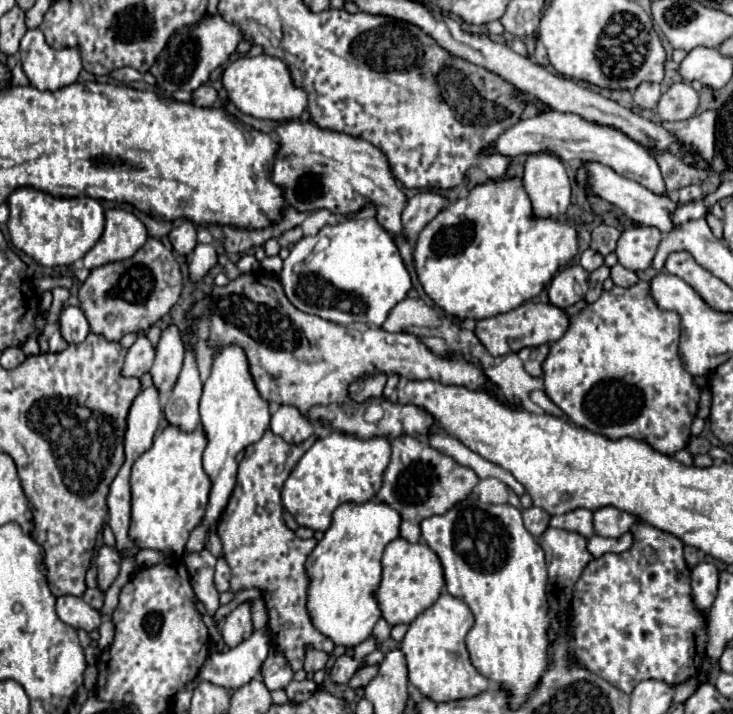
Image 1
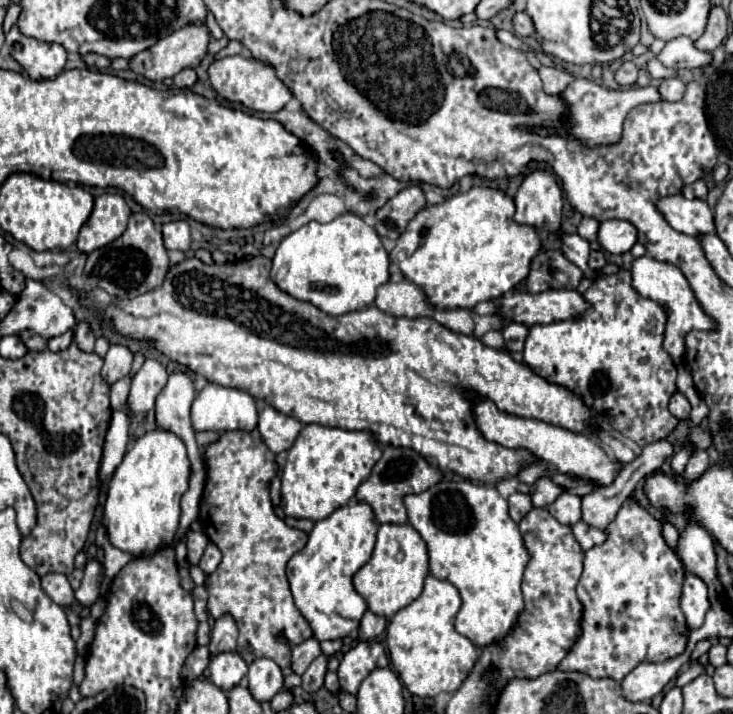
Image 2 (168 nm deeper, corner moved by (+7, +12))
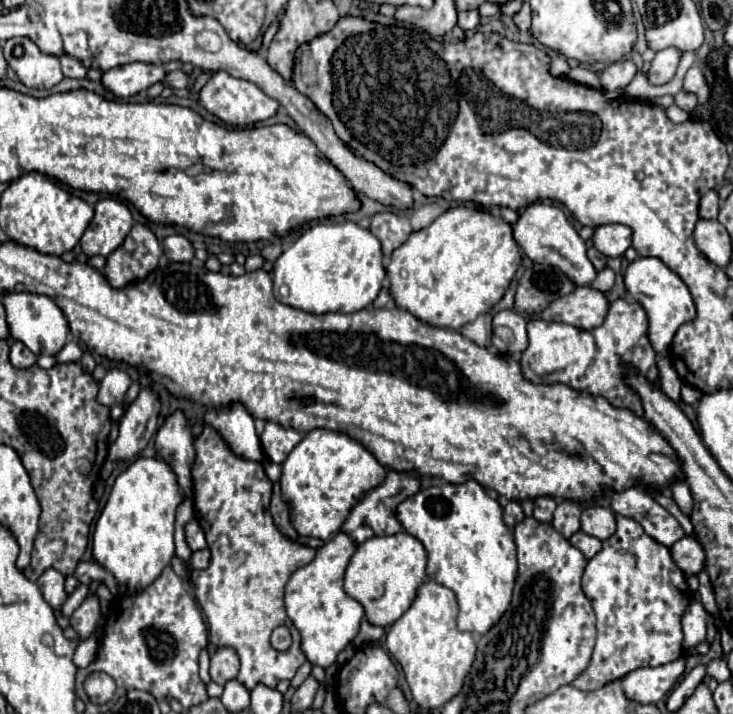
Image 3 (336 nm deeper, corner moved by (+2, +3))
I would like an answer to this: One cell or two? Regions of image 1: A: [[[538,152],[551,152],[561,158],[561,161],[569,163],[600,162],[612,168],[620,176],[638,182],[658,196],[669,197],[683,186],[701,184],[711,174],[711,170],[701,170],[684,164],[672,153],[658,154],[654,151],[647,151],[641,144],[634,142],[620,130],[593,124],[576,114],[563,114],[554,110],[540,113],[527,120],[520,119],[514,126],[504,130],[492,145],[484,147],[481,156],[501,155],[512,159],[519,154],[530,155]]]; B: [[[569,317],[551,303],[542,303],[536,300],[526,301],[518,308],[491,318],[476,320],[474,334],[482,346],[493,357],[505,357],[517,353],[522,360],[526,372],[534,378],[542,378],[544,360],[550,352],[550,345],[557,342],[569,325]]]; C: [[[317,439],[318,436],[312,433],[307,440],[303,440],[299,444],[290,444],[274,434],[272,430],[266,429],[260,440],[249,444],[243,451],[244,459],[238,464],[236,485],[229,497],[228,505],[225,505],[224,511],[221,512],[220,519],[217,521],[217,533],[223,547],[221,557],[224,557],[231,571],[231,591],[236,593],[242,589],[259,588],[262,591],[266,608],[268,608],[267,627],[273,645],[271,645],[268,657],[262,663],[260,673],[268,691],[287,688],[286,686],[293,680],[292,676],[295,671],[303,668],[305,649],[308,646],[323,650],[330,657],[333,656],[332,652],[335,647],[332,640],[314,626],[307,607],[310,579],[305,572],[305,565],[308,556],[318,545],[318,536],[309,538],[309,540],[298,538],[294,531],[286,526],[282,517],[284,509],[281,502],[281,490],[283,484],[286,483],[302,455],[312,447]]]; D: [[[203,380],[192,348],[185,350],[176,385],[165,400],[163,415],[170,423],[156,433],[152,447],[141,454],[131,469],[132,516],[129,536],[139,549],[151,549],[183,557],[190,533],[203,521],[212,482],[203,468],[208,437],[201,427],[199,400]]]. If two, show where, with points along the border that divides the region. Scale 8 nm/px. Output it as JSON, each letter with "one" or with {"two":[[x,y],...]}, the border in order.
{"A":{"two":[[651,151],[661,171],[665,188],[671,194]]},"B":{"two":[[549,345],[542,343],[540,345],[522,347],[516,352]]},"C":{"two":[[273,644],[287,659],[294,671]]},"D":{"two":[[170,424],[175,424],[184,431],[200,427]]}}

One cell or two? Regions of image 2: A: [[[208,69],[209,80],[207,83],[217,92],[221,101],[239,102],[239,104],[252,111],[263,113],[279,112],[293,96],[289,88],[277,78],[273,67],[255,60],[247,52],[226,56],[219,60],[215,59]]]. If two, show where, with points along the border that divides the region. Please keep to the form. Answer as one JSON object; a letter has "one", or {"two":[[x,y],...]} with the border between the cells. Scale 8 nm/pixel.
{"A":"one"}

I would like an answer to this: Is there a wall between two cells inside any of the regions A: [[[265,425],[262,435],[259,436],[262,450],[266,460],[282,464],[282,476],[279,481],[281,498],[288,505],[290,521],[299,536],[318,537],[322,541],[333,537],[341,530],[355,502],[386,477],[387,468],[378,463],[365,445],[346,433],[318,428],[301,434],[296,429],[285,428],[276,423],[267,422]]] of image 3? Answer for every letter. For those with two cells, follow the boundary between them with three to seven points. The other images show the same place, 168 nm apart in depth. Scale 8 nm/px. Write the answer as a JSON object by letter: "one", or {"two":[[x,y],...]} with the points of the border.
{"A":{"two":[[303,434],[282,461],[282,464]]}}

